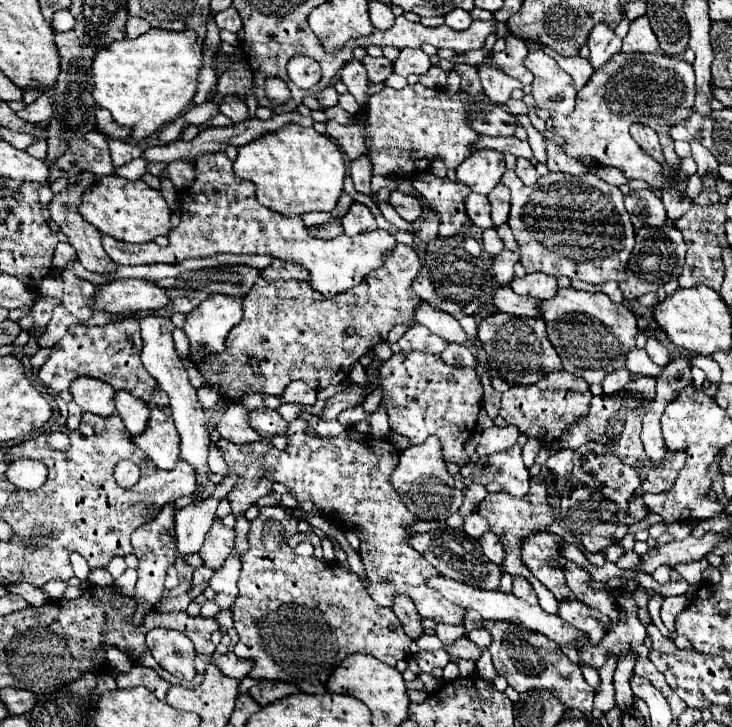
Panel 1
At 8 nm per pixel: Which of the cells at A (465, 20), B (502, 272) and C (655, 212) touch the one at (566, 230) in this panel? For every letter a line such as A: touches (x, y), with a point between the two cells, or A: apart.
A: apart
B: touches (520, 254)
C: touches (628, 213)

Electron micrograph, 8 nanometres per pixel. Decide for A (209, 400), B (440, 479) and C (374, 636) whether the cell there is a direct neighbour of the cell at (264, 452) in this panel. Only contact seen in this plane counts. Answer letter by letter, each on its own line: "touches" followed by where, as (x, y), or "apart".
A: apart
B: touches (397, 491)
C: touches (371, 597)

